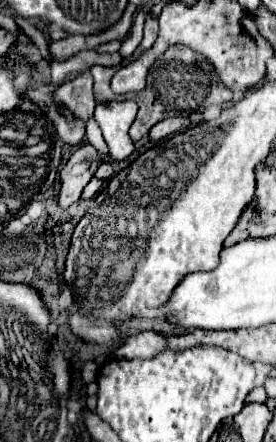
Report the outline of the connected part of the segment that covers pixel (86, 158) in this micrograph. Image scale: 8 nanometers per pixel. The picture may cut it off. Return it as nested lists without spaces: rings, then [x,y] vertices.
[[[90,143],[82,145],[68,159],[68,163],[60,171],[60,195],[58,195],[60,207],[68,209],[72,203],[80,199],[84,187],[90,183],[100,163],[102,163],[100,153]]]

